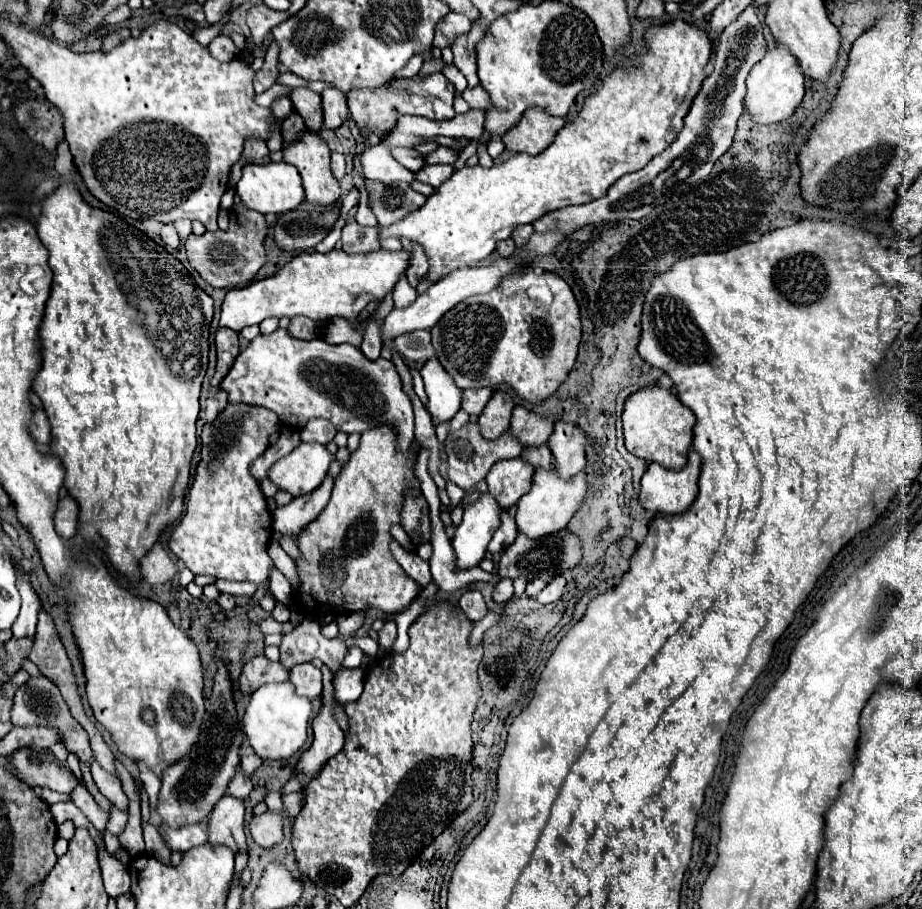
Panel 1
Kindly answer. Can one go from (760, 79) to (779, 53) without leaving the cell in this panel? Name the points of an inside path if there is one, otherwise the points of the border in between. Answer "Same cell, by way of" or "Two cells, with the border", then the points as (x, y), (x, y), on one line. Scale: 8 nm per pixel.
Same cell, by way of (768, 65)

